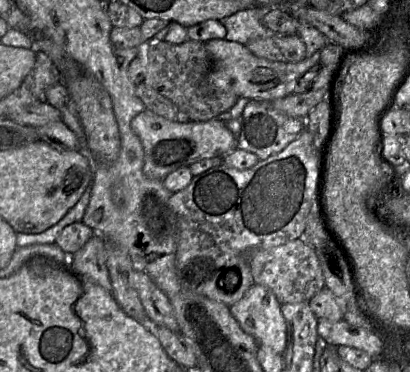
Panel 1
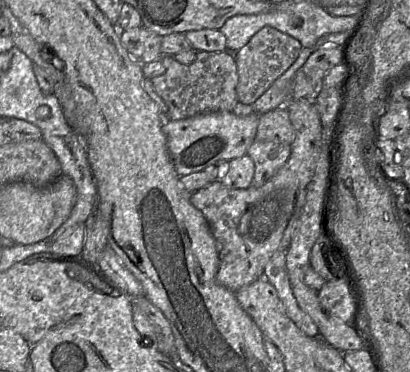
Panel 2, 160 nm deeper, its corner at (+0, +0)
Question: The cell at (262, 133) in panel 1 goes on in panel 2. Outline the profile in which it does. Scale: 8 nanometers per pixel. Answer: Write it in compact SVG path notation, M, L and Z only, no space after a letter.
M255 139L246 154L255 166L252 186L264 185L287 162L290 154L291 145L289 144Z

